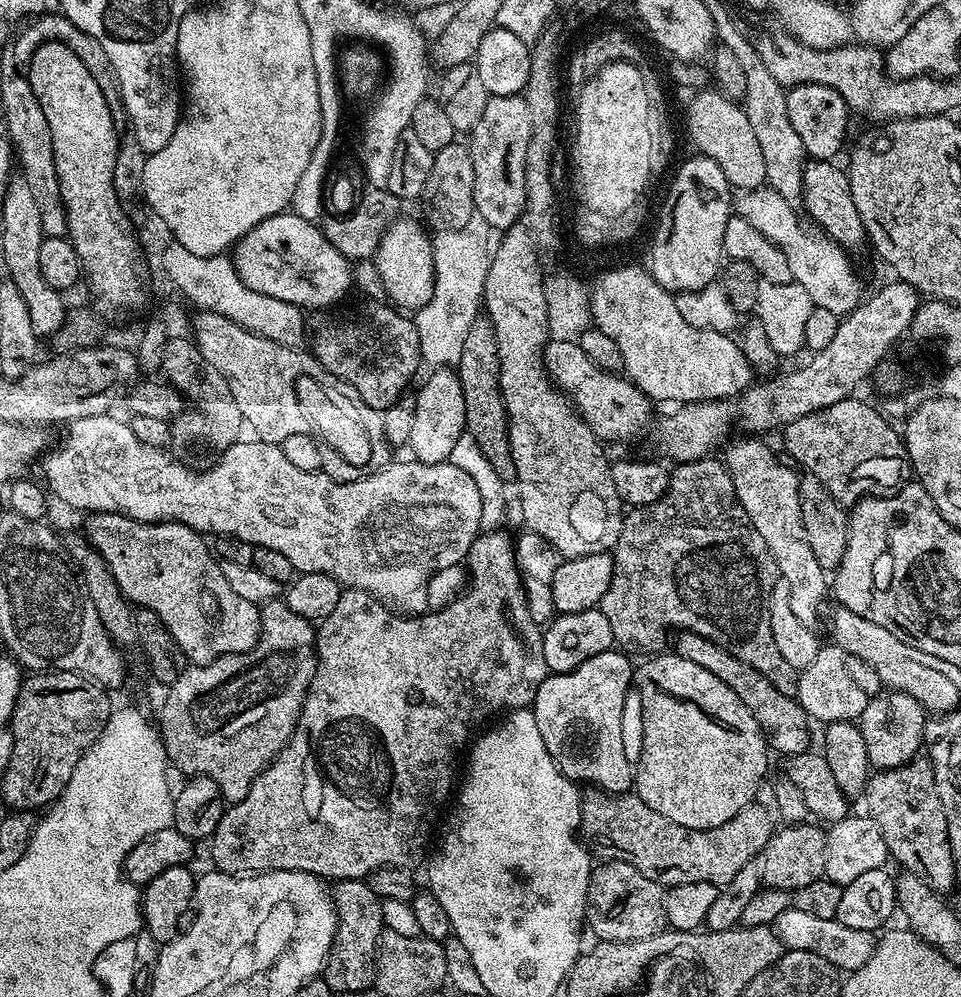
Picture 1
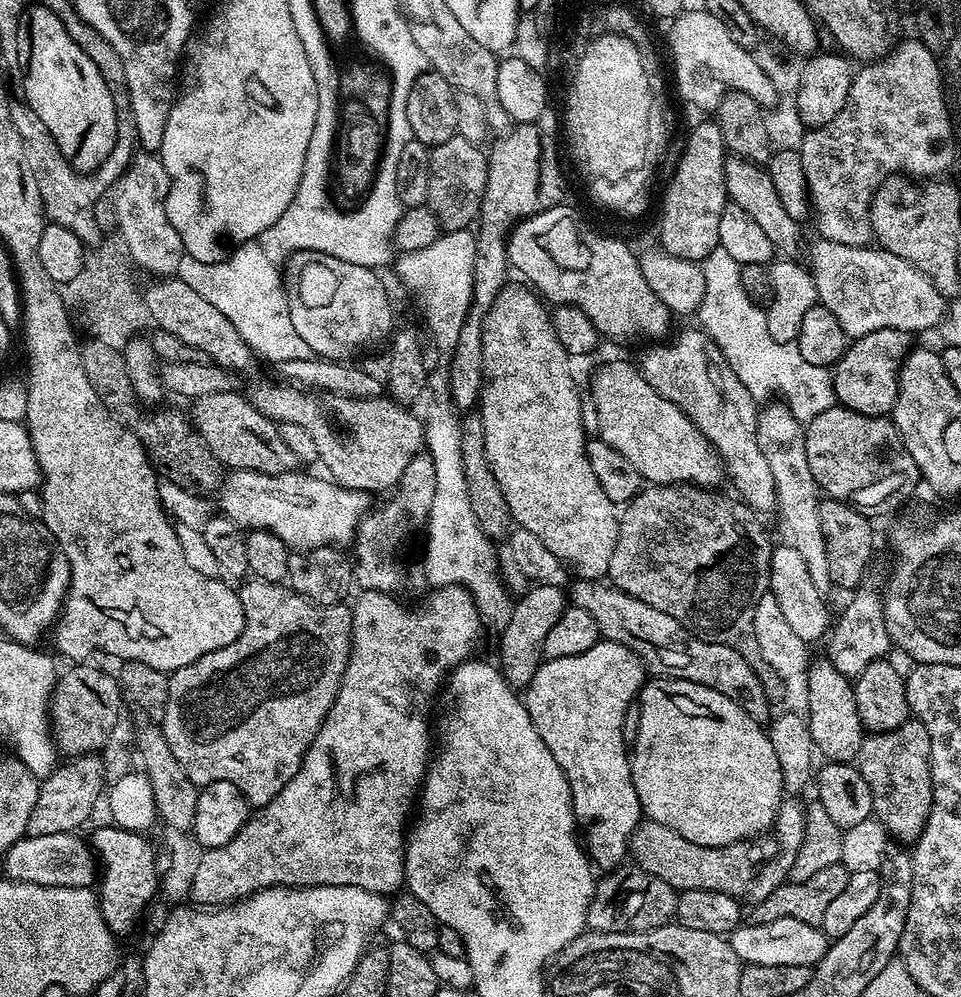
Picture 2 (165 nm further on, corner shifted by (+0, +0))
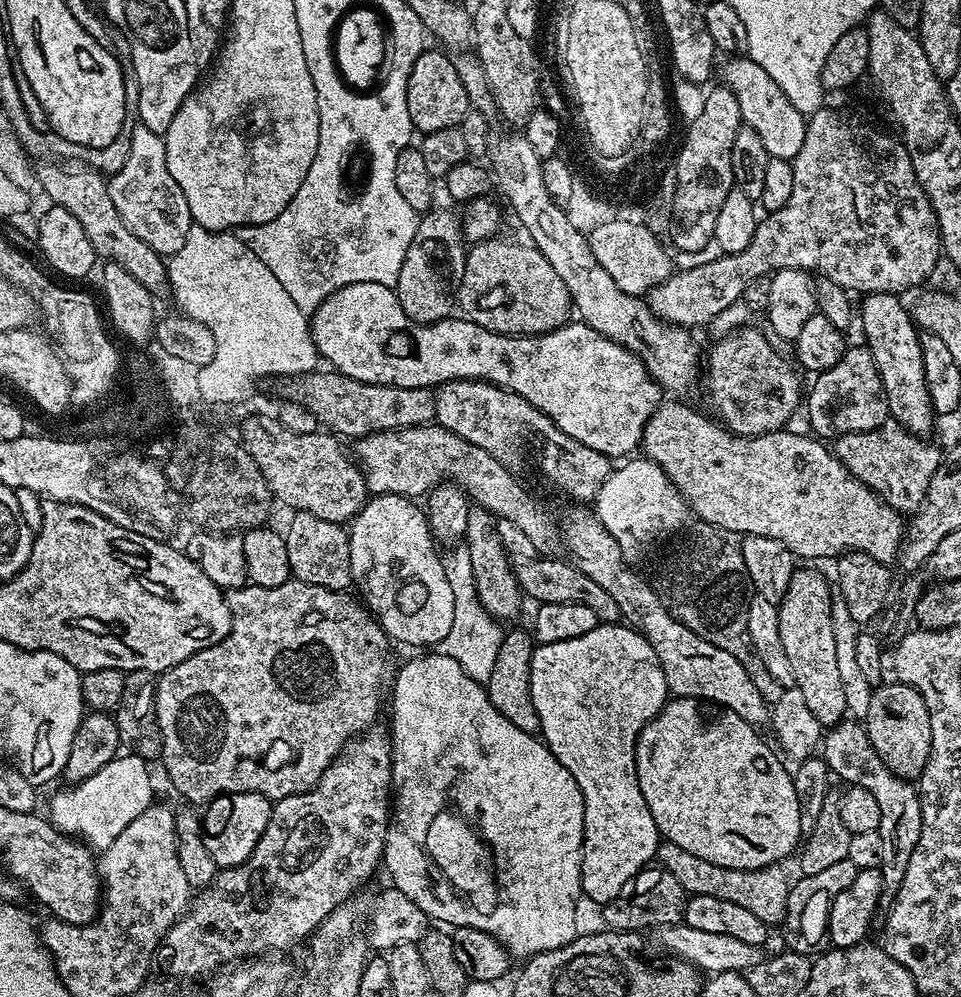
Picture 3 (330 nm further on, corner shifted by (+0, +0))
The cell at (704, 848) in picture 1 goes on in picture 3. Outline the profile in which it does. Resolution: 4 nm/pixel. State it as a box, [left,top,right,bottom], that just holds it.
[655,843,790,926]

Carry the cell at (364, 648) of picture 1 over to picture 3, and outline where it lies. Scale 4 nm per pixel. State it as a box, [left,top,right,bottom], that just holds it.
[154,726,394,980]

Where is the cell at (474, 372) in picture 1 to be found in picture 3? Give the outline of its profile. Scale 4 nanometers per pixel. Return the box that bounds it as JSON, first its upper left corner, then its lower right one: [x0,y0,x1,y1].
[463,507,522,622]

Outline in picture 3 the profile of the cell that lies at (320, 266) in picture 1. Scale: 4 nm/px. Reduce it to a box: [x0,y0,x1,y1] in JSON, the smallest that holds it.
[310,282,662,458]

